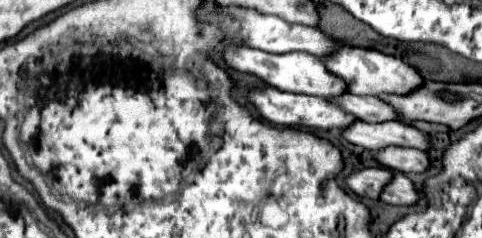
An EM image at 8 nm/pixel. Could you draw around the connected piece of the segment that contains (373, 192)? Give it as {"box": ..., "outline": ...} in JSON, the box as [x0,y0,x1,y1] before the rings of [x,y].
{"box":[346,168,394,200],"outline":[[[366,168],[362,172],[354,172],[346,178],[352,192],[360,198],[378,200],[382,190],[392,182],[394,172],[388,168]]]}

